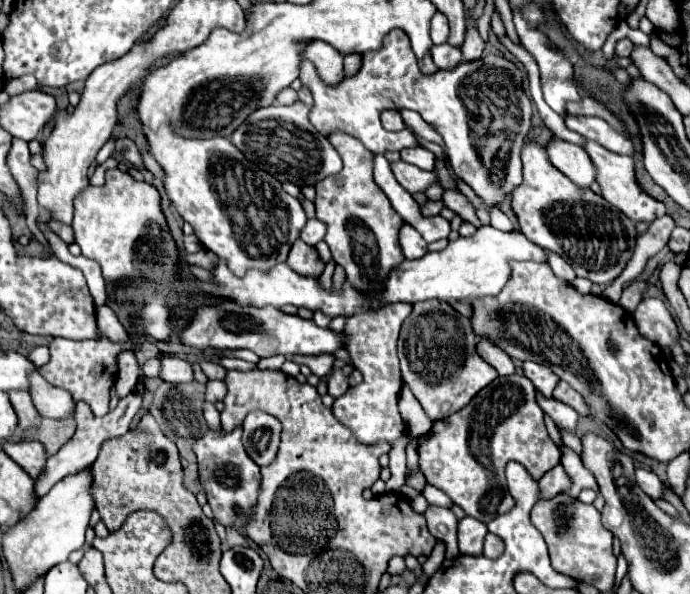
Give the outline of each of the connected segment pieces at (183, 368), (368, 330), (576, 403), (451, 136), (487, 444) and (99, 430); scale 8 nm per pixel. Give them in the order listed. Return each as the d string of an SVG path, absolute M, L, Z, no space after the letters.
M162 357L160 359L162 369L160 369L160 379L168 383L186 383L192 381L192 367L188 361L178 359L178 357Z
M392 303L380 307L378 311L358 313L346 319L342 331L346 335L344 349L348 351L352 365L362 373L364 379L360 385L350 387L342 397L338 397L332 405L332 411L338 417L338 421L342 421L348 429L352 429L362 443L376 443L380 439L392 443L394 439L406 435L406 425L398 413L397 405L398 393L402 389L402 375L396 355L396 341L400 325L410 315L410 311L412 305L408 303Z
M560 381L560 383L556 385L552 397L558 399L558 401L562 401L562 403L566 403L566 405L570 405L570 407L574 407L578 415L588 415L588 407L586 407L586 403L582 401L582 395L576 393L576 391L574 391L570 385L566 385L564 381Z
M394 29L386 35L382 49L364 53L360 71L340 85L326 87L310 61L302 63L300 81L314 95L310 123L322 135L340 129L360 139L372 153L398 151L394 133L380 125L378 115L384 109L414 109L420 113L440 133L454 173L482 199L484 205L476 215L484 221L490 221L488 207L504 203L512 189L522 183L520 151L530 129L532 101L522 89L522 71L500 55L460 63L452 71L438 71L426 77L418 69L408 35L402 29Z
M524 375L494 379L462 411L444 421L436 421L430 433L432 437L418 449L426 481L444 491L466 515L482 523L514 507L504 477L508 461L522 463L534 479L540 479L542 473L560 463L560 451L548 437L534 385Z
M130 393L128 397L124 397L124 399L118 403L118 407L116 407L114 411L110 411L110 413L104 415L104 417L94 417L94 415L90 413L90 409L88 409L84 403L80 403L80 405L76 407L76 415L74 415L74 419L76 419L76 423L78 423L74 437L72 437L54 457L50 457L50 459L46 461L46 467L44 467L44 471L40 473L40 477L34 479L36 497L44 497L56 481L62 481L64 477L74 475L74 473L80 473L82 469L90 467L90 465L94 463L94 459L98 457L100 445L102 445L106 439L120 437L120 435L126 435L126 433L130 431L130 421L132 421L134 415L138 413L140 405L142 405L142 397Z

